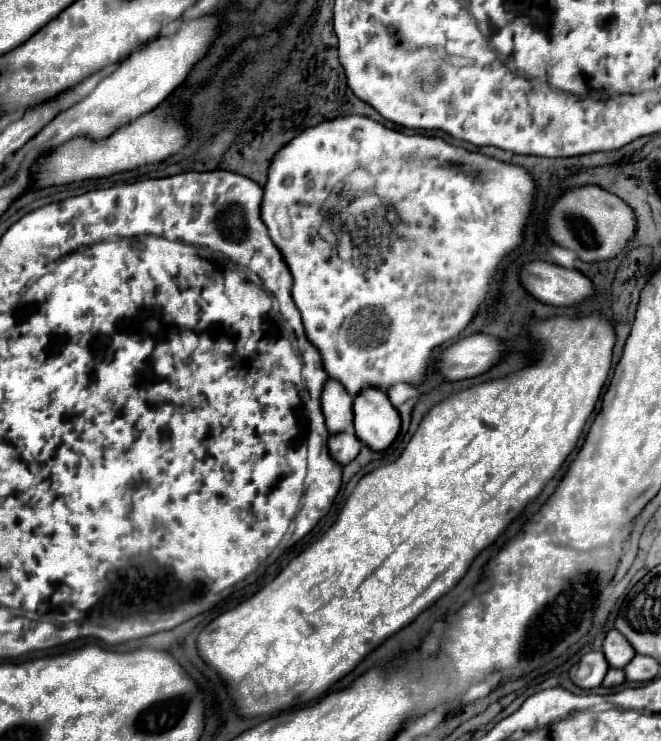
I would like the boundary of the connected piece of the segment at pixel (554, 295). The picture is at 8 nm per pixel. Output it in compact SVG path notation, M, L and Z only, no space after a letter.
M544 261L524 265L520 279L536 299L554 307L572 307L594 295L594 283L584 273Z

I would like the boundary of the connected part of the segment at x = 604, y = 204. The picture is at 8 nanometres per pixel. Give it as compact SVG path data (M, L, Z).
M588 185L564 193L550 209L548 233L560 247L572 249L584 263L610 261L622 253L636 235L636 213L620 197L602 187Z

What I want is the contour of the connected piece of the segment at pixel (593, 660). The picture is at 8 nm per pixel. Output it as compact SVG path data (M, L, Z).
M590 651L570 669L570 679L574 685L578 685L582 689L594 689L594 687L602 685L608 669L610 667L608 667L604 653Z

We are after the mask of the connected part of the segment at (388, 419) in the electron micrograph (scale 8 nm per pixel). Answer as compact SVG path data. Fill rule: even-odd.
M364 389L354 399L354 429L356 437L376 453L386 451L394 443L400 431L400 415L384 391Z

